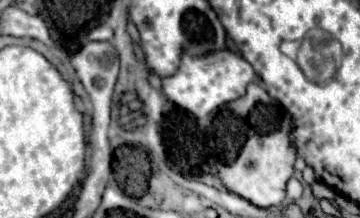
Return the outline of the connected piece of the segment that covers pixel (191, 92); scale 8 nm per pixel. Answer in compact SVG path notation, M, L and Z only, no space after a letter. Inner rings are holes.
M230 49L210 51L206 55L188 55L184 51L176 73L162 77L162 93L170 103L186 109L194 117L206 117L220 105L242 97L246 93L248 83L252 83L254 79L256 73L252 65Z

